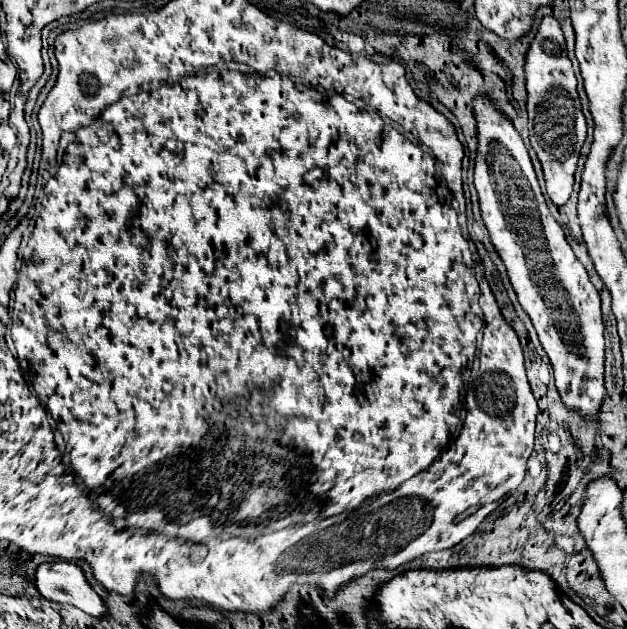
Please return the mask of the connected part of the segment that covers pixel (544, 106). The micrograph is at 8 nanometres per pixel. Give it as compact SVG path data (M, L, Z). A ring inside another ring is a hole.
M543 16L537 36L533 38L525 56L525 80L527 80L527 112L529 112L529 136L531 146L543 166L547 194L561 206L569 200L573 190L573 174L577 168L579 152L587 136L585 116L581 112L577 96L577 78L567 58L565 38L555 16Z

